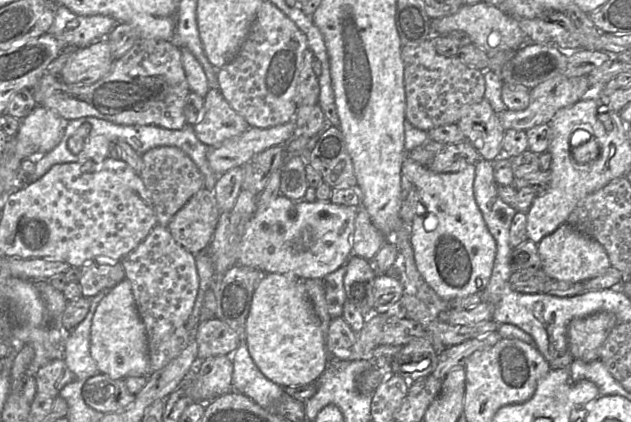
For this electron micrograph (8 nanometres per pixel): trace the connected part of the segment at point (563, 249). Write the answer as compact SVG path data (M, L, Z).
M569 224L560 225L538 243L541 269L551 279L572 283L584 282L601 275L610 266L605 248L595 239L577 231Z

